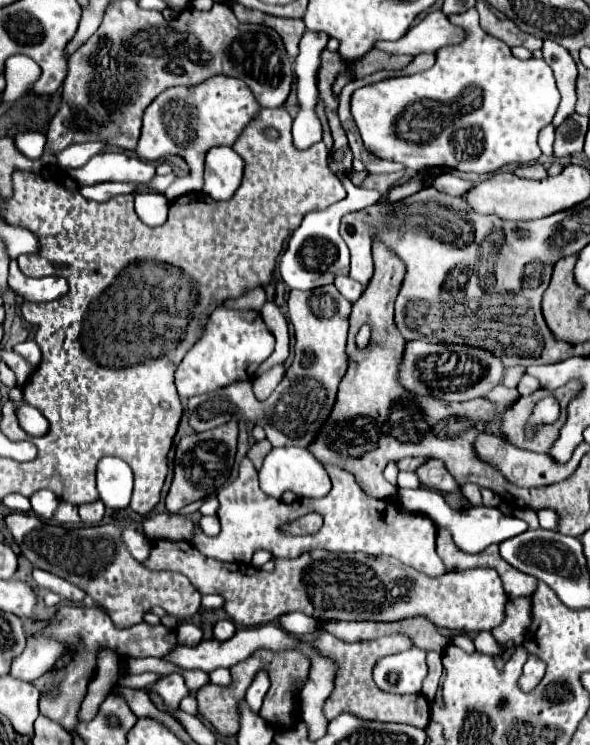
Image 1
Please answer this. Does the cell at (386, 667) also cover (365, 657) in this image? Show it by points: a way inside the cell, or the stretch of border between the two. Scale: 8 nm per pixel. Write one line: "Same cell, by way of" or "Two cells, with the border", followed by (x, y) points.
Two cells, with the border (412, 647), (381, 658), (372, 669), (372, 677), (375, 684), (381, 690), (388, 693), (402, 695), (421, 693)

